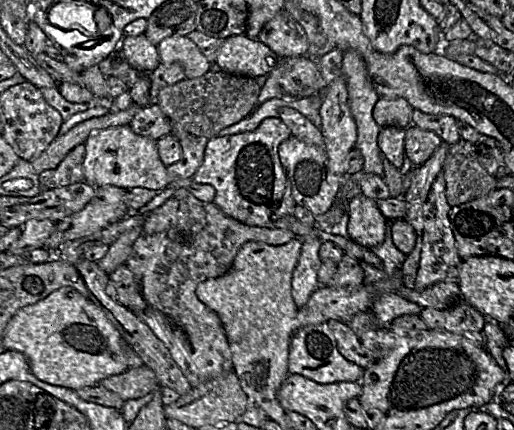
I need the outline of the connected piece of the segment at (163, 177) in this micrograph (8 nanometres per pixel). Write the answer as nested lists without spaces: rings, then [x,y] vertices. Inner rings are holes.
[[[129,125],[111,127],[92,134],[85,142],[83,171],[85,182],[94,187],[113,185],[127,191],[133,188],[160,190],[177,185],[186,188],[203,202],[212,203],[216,196],[214,187],[209,184],[197,183],[193,178],[171,179],[159,157],[156,141],[135,134]]]

